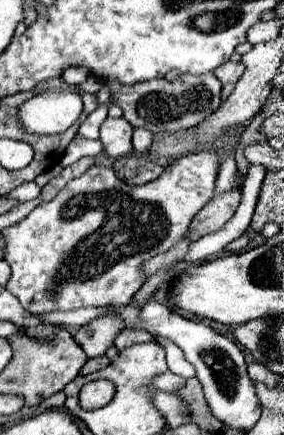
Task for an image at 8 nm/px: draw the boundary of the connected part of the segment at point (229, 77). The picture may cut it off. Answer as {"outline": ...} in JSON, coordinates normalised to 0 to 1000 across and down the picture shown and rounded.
{"outline":[[[796,143],[789,152],[768,152],[754,161],[761,179],[782,189],[782,230],[796,230],[817,216],[817,207],[824,207],[838,179],[852,175],[852,166],[859,166],[859,147],[852,143],[838,143],[838,147]]]}

